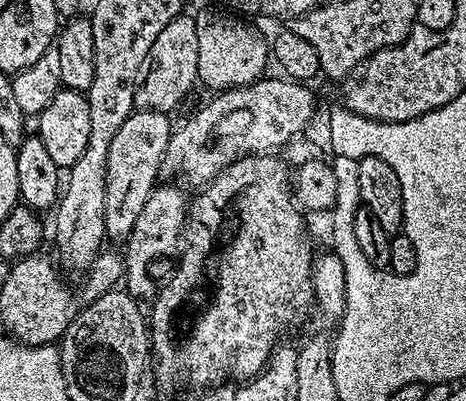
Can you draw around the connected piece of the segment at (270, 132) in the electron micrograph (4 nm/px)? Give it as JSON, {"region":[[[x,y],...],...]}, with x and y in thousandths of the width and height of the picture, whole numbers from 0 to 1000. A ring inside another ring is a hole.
{"region":[[[577,190],[560,192],[547,204],[539,204],[534,214],[504,214],[500,224],[476,224],[453,237],[455,247],[440,259],[431,274],[421,274],[395,307],[380,312],[369,327],[365,349],[356,359],[356,379],[352,382],[352,397],[343,411],[343,444],[352,449],[386,449],[378,444],[397,444],[403,454],[429,454],[427,459],[446,459],[457,451],[474,429],[481,429],[489,411],[498,404],[513,399],[519,392],[528,392],[536,384],[573,384],[577,379],[599,377],[599,364],[609,364],[627,342],[650,337],[655,319],[659,319],[659,304],[667,299],[670,282],[674,277],[674,262],[670,262],[670,224],[667,212],[655,209],[644,200],[612,200],[601,195],[575,195]]]}

